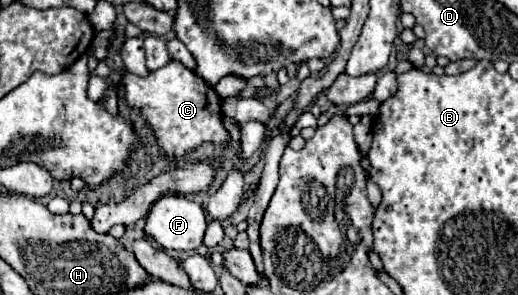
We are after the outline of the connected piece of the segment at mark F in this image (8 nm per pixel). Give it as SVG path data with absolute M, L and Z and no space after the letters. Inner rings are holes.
M160 197L160 201L154 203L152 211L146 217L146 235L154 237L164 249L174 251L194 251L202 245L204 233L206 233L206 213L202 205L186 199L186 197Z

